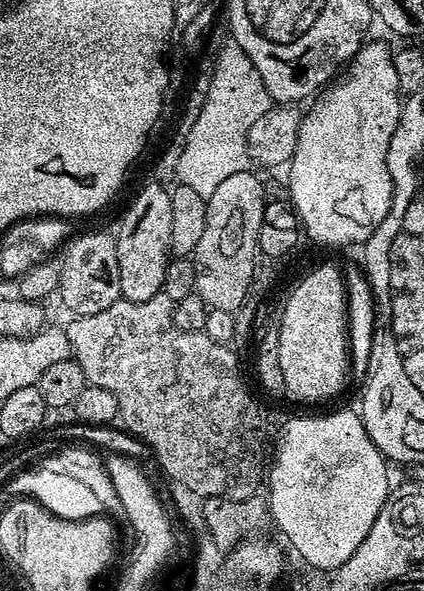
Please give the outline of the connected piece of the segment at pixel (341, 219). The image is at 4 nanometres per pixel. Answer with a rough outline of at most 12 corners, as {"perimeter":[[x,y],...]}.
{"perimeter":[[376,42],[313,97],[288,199],[315,245],[392,206],[404,100]]}

